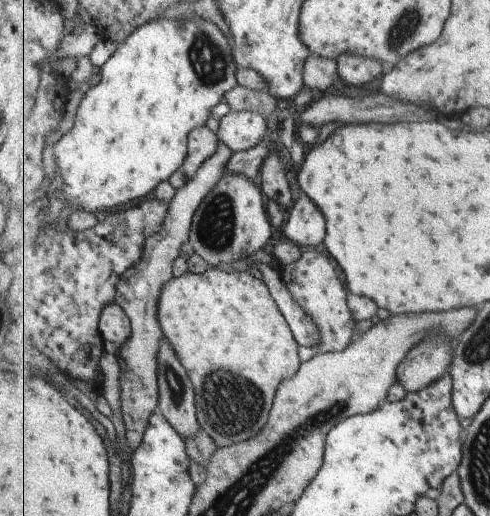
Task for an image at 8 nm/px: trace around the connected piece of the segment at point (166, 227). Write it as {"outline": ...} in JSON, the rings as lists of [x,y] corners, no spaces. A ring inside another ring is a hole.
{"outline":[[[219,143],[217,153],[199,167],[197,175],[190,178],[187,187],[178,189],[171,199],[169,213],[163,221],[161,233],[155,233],[149,237],[145,243],[145,251],[141,261],[131,267],[123,277],[121,283],[117,285],[117,299],[115,302],[125,310],[131,319],[131,339],[120,347],[118,358],[122,369],[122,417],[125,423],[125,435],[127,445],[132,450],[137,449],[145,433],[149,429],[151,417],[159,412],[159,349],[161,342],[165,339],[164,333],[159,323],[158,305],[163,288],[173,277],[173,261],[180,256],[183,243],[190,243],[190,233],[195,212],[201,202],[213,191],[219,180],[225,175],[225,167],[233,151],[227,143]]]}

